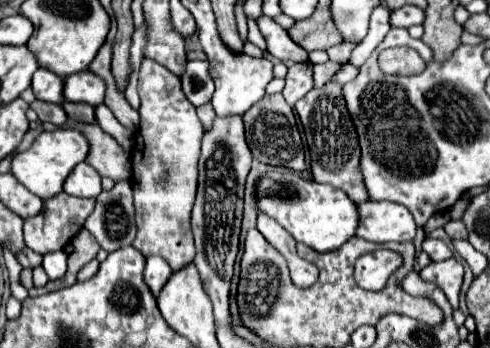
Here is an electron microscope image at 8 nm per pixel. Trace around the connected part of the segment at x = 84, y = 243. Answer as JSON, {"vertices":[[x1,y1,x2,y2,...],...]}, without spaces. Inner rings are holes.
{"vertices":[[85,228,73,238,73,252,69,254,69,268,67,268,67,274,61,278,61,280,55,280,55,282,49,282,47,286,43,288,31,288,29,290,29,296,39,296,39,294,45,294,49,290,57,290,57,288,65,288,65,286,71,286,77,282,77,272,81,270,81,266,85,266,89,260,93,260,99,252,99,244,97,240,93,240,91,232,87,232]]}

